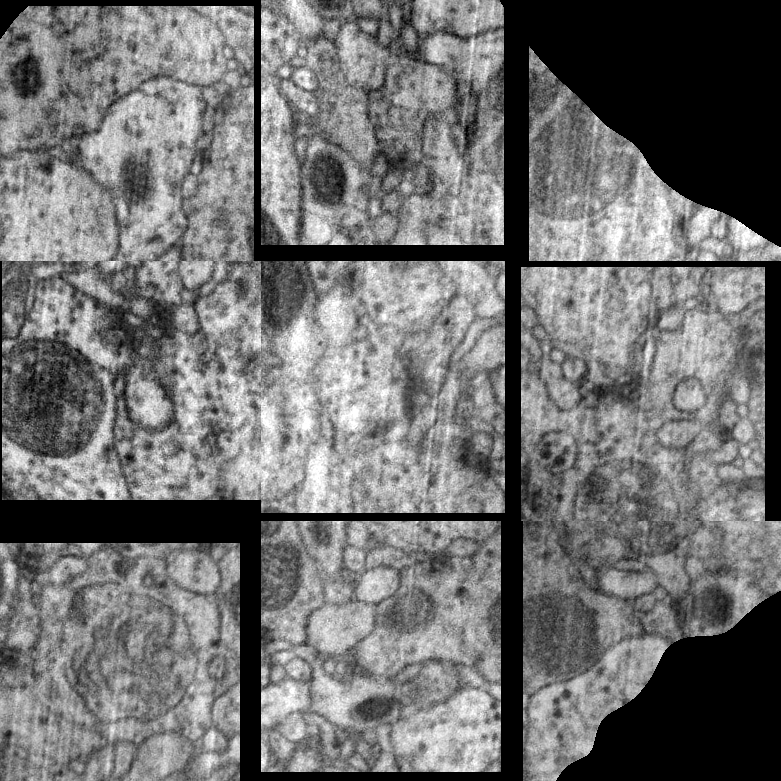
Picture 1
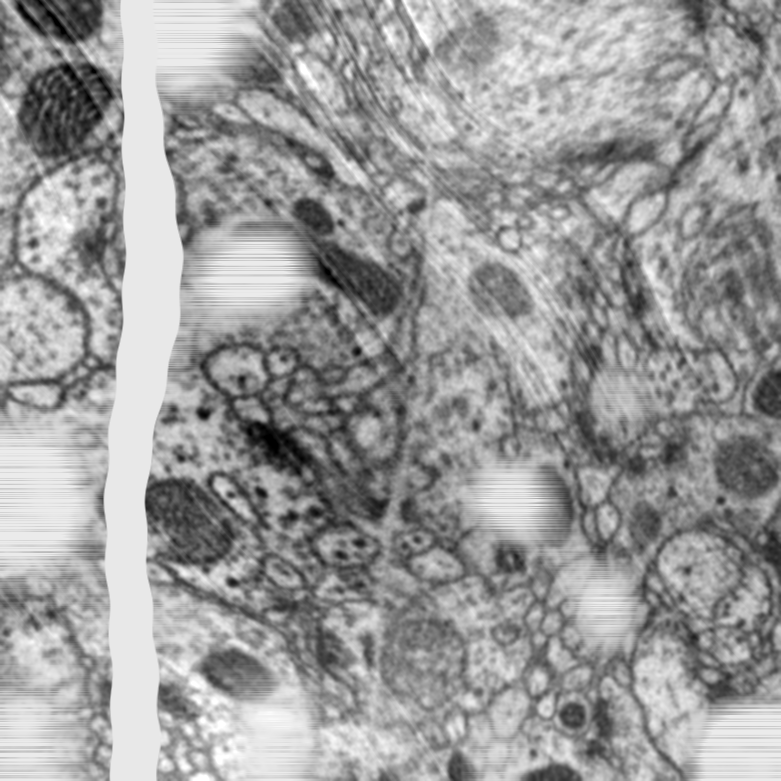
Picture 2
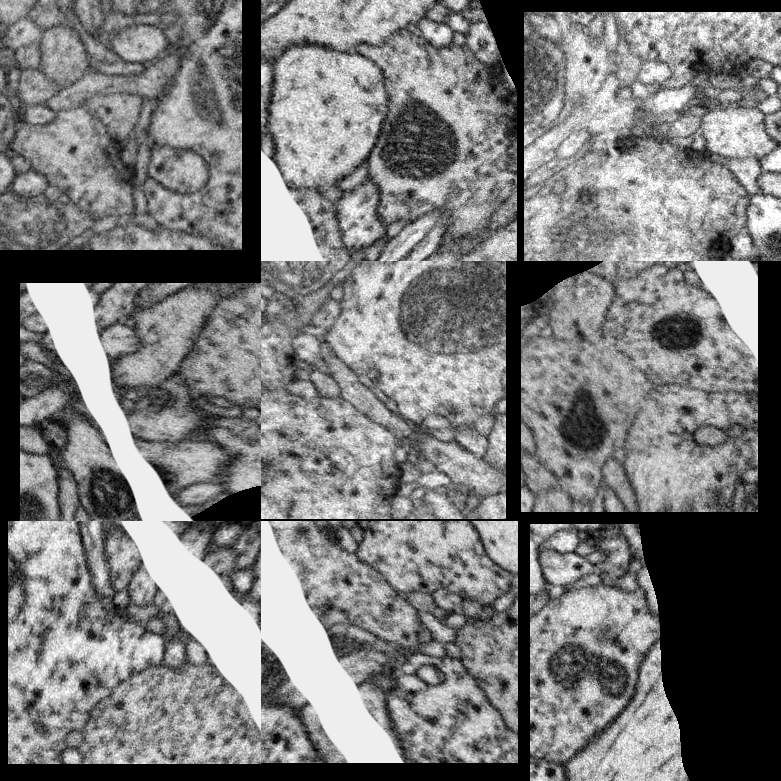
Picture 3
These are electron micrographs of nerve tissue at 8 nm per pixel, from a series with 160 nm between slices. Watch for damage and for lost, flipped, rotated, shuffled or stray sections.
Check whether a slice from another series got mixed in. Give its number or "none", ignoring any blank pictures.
none

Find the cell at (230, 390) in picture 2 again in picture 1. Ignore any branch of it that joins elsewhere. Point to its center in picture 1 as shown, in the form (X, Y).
(196, 262)

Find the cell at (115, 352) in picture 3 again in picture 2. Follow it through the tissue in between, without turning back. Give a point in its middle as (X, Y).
(348, 172)

